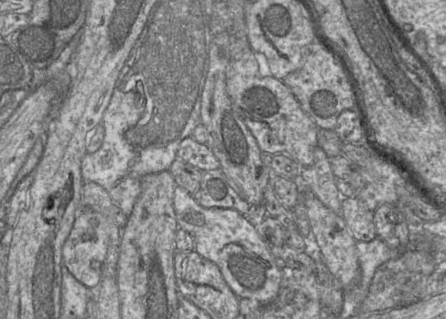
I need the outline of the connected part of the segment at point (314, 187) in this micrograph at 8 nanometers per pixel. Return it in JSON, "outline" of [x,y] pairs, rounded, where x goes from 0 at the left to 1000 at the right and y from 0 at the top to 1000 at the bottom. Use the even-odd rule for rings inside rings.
{"outline":[[[711,458],[704,470],[704,511],[677,524],[675,580],[695,596],[733,652],[765,671],[767,621],[751,577],[738,492]]]}

